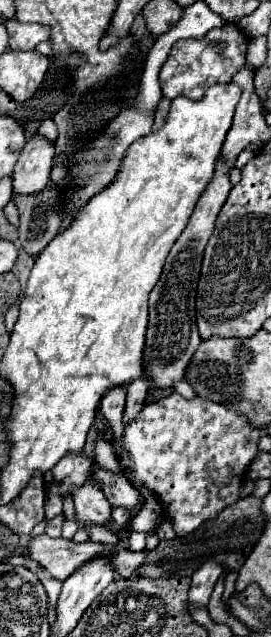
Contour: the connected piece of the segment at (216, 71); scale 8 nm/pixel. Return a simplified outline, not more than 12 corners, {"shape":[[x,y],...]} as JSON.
{"shape":[[233,22],[175,42],[163,96],[199,100],[245,66],[249,38]]}

